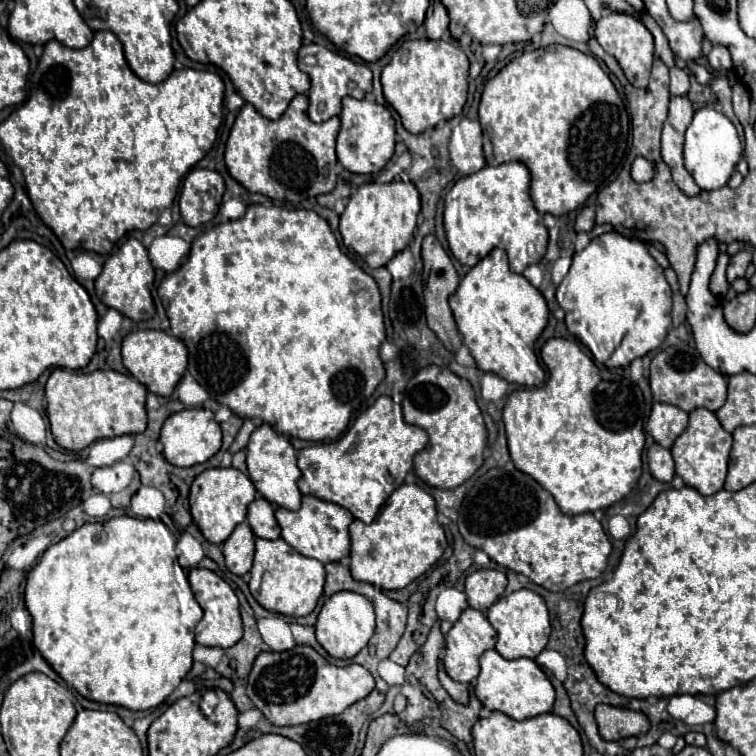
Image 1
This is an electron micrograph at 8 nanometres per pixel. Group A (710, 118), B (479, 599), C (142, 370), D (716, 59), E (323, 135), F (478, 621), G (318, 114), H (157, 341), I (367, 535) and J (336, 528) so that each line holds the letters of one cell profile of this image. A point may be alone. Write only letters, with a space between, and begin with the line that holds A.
A
B
C H
D
E
F
G
I
J

